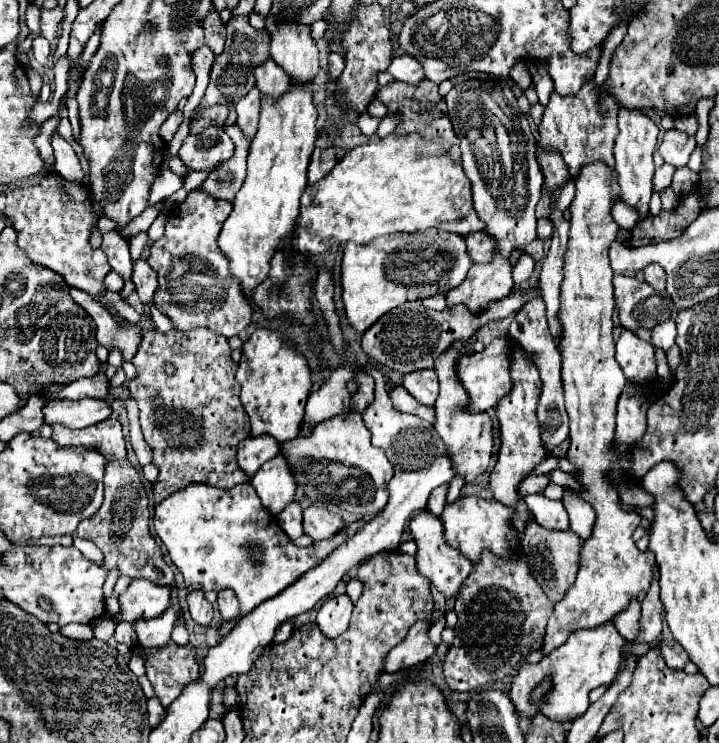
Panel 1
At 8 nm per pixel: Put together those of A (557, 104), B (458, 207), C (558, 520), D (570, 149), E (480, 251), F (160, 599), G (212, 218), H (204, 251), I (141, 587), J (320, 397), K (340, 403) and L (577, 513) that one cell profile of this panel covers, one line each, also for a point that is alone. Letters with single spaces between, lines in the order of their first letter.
A D
B
C
E
F I
G H
J K
L

